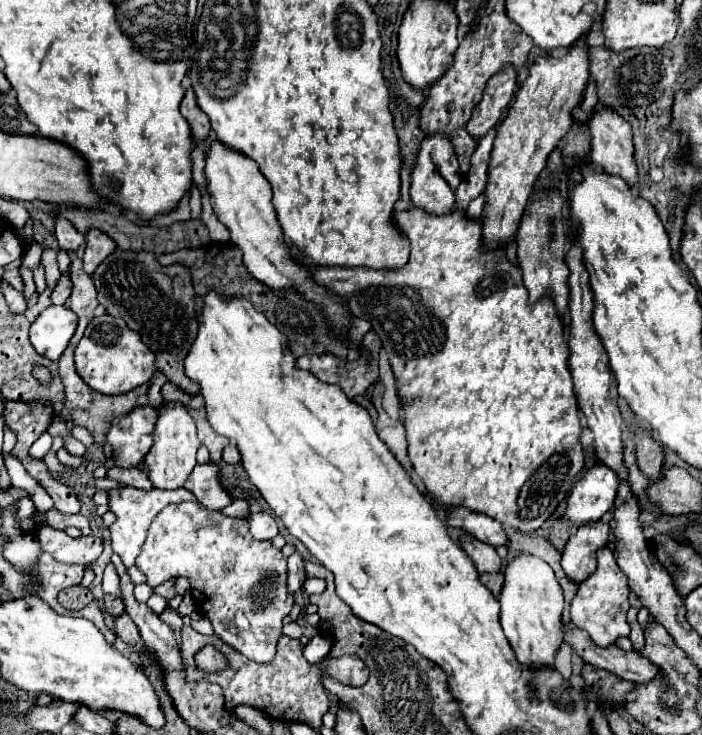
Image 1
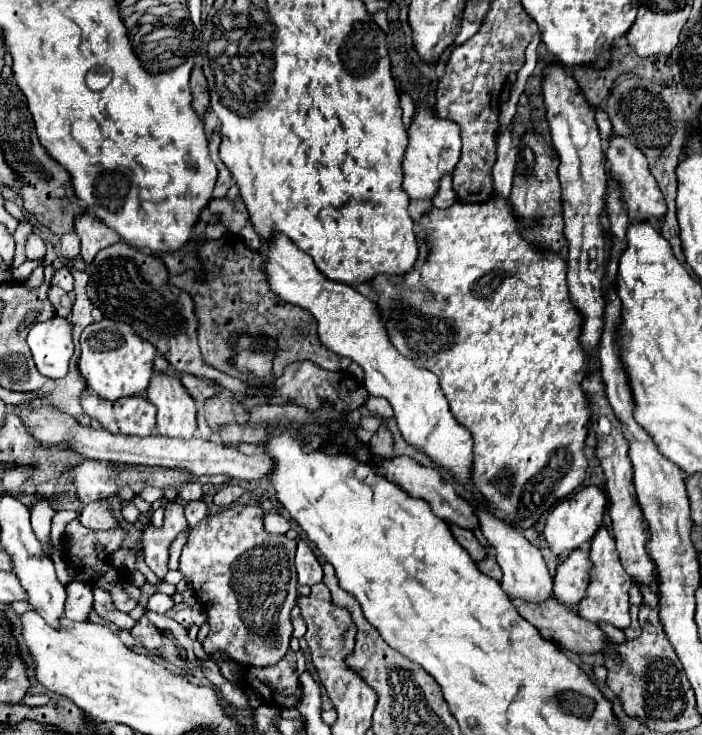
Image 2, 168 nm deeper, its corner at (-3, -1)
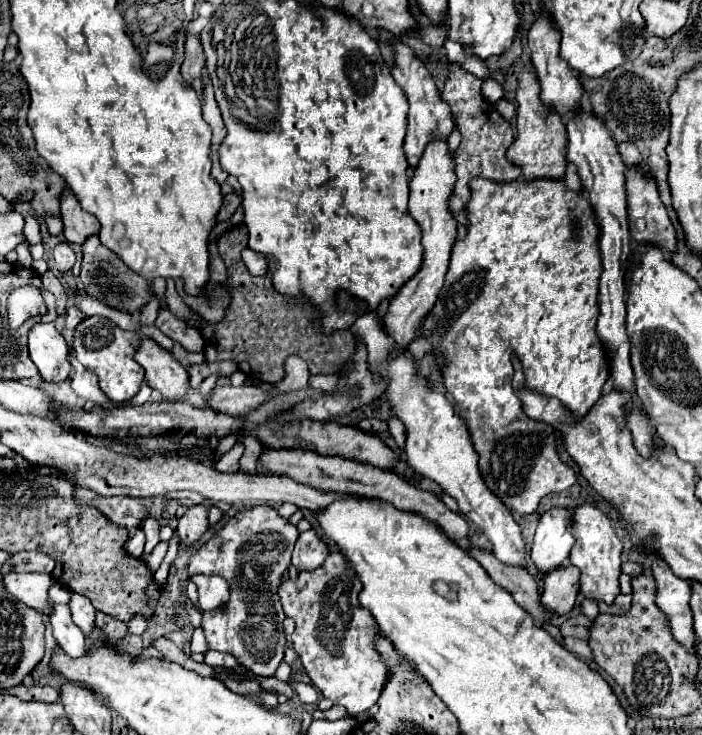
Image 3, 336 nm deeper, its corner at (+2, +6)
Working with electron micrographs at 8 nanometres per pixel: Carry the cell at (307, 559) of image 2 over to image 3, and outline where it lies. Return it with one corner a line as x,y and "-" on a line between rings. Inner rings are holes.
308,530
308,532
302,532
296,546
294,546
294,552
292,552
292,564
296,566
298,572
304,572
304,570
316,570
324,564
328,556
328,548
326,544
316,536
314,530

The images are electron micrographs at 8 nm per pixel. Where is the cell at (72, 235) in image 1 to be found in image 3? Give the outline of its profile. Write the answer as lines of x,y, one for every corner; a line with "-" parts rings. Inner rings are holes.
60,242
60,244
54,248
54,262
56,262
56,268
58,268
60,272
70,270
70,268
74,266
74,260
76,260
76,256
74,256
74,250
70,248
68,242

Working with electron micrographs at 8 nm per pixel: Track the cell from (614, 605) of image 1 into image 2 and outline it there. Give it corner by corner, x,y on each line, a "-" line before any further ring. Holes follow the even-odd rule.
603,525
597,529
597,535
591,541
589,559
591,559
591,583
587,589
587,597
577,605
577,613
591,623
607,621
619,629
629,627
629,595
627,595
627,591
633,585
633,579
623,569
623,565
619,561
619,553
615,549
615,539

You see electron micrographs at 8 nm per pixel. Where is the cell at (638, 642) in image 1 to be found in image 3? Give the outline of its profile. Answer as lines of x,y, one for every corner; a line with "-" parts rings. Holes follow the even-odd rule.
620,594
618,598
616,598
616,604
612,604
612,606
600,606
600,612
604,612
604,614
612,614
612,616
616,616
616,614
620,614
620,616
624,616
626,612
630,610
630,596
624,596
624,594

